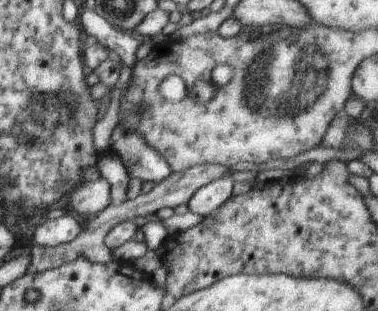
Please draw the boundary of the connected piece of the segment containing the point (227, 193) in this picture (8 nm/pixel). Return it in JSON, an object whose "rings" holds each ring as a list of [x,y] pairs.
{"rings":[[[231,177],[214,180],[202,186],[187,203],[188,210],[199,216],[206,217],[214,212],[231,196],[234,181]]]}

